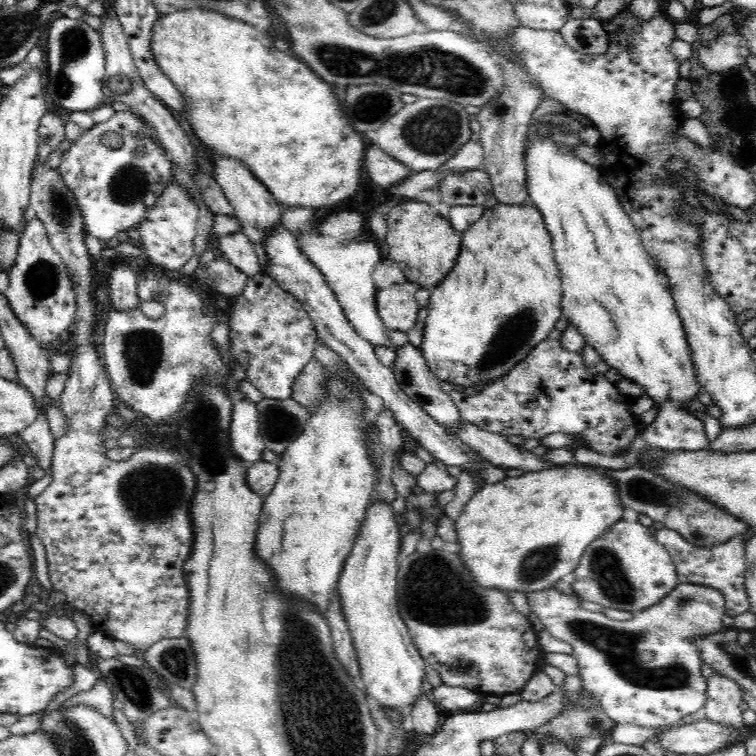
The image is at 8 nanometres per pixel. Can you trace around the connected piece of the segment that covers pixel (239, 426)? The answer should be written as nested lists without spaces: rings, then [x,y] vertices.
[[[243,399],[233,406],[229,430],[232,452],[246,462],[246,466],[262,460],[264,439],[261,438],[259,414],[256,403]]]

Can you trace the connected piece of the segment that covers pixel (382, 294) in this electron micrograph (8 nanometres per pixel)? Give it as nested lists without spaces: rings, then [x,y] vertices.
[[[408,280],[376,289],[377,309],[388,329],[407,332],[416,324],[420,307],[413,296],[421,288],[416,282]]]

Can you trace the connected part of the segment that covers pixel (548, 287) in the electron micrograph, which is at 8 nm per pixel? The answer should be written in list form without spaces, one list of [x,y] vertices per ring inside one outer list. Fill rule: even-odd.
[[[531,202],[524,204],[524,206],[521,204],[499,203],[494,208],[485,209],[482,218],[478,222],[474,222],[463,233],[461,244],[462,252],[460,252],[458,262],[452,266],[452,270],[446,275],[446,278],[435,286],[431,294],[425,316],[421,351],[425,356],[429,370],[439,381],[450,382],[457,389],[467,389],[470,391],[473,386],[478,386],[478,384],[485,386],[488,382],[509,374],[514,369],[516,363],[522,362],[534,350],[537,344],[544,342],[550,336],[550,332],[555,329],[556,322],[562,316],[561,300],[563,288],[561,285],[560,269],[555,261],[555,254],[551,245],[552,236],[546,229],[542,213]]]

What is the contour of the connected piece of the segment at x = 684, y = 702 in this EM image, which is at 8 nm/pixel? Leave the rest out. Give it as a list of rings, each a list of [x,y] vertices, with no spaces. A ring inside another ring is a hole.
[[[679,583],[659,604],[624,622],[612,620],[601,612],[584,610],[576,594],[569,596],[554,587],[526,595],[531,612],[540,619],[544,628],[552,637],[568,643],[574,649],[573,656],[578,661],[583,688],[592,693],[605,715],[616,724],[662,729],[683,724],[683,718],[688,715],[701,715],[706,706],[707,681],[700,671],[703,660],[694,646],[694,638],[712,636],[714,632],[722,632],[725,627],[722,624],[726,614],[725,597],[720,591],[708,586]]]

